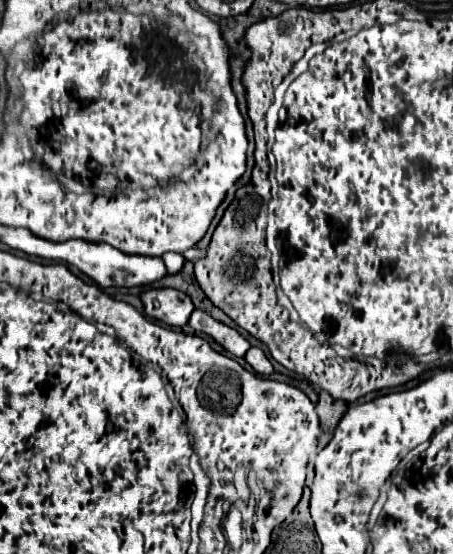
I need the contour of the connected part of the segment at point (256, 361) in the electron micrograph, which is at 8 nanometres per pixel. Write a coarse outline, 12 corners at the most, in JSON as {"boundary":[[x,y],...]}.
{"boundary":[[251,348],[245,360],[257,374],[269,376],[273,372],[261,348]]}

